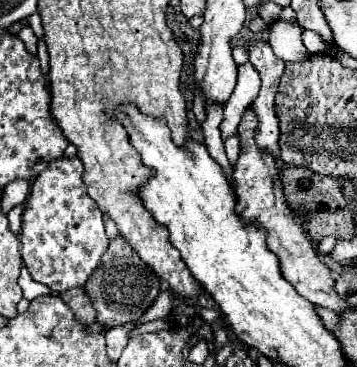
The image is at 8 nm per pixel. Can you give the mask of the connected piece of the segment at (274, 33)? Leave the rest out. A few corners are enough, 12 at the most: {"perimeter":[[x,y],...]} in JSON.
{"perimeter":[[275,21],[271,25],[273,53],[283,61],[303,61],[300,25]]}

